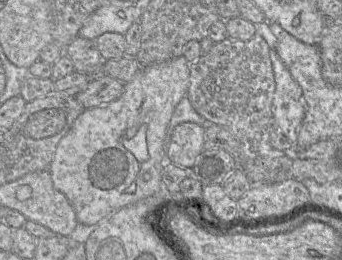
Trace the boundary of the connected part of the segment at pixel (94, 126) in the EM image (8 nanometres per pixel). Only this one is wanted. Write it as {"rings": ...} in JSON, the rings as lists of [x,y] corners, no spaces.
{"rings":[[[181,55],[168,61],[143,66],[130,82],[124,84],[123,94],[118,99],[85,109],[59,141],[48,169],[54,187],[63,193],[72,205],[78,223],[96,225],[101,220],[110,218],[120,208],[163,189],[166,131],[174,109],[180,100],[187,96],[190,64]]]}

